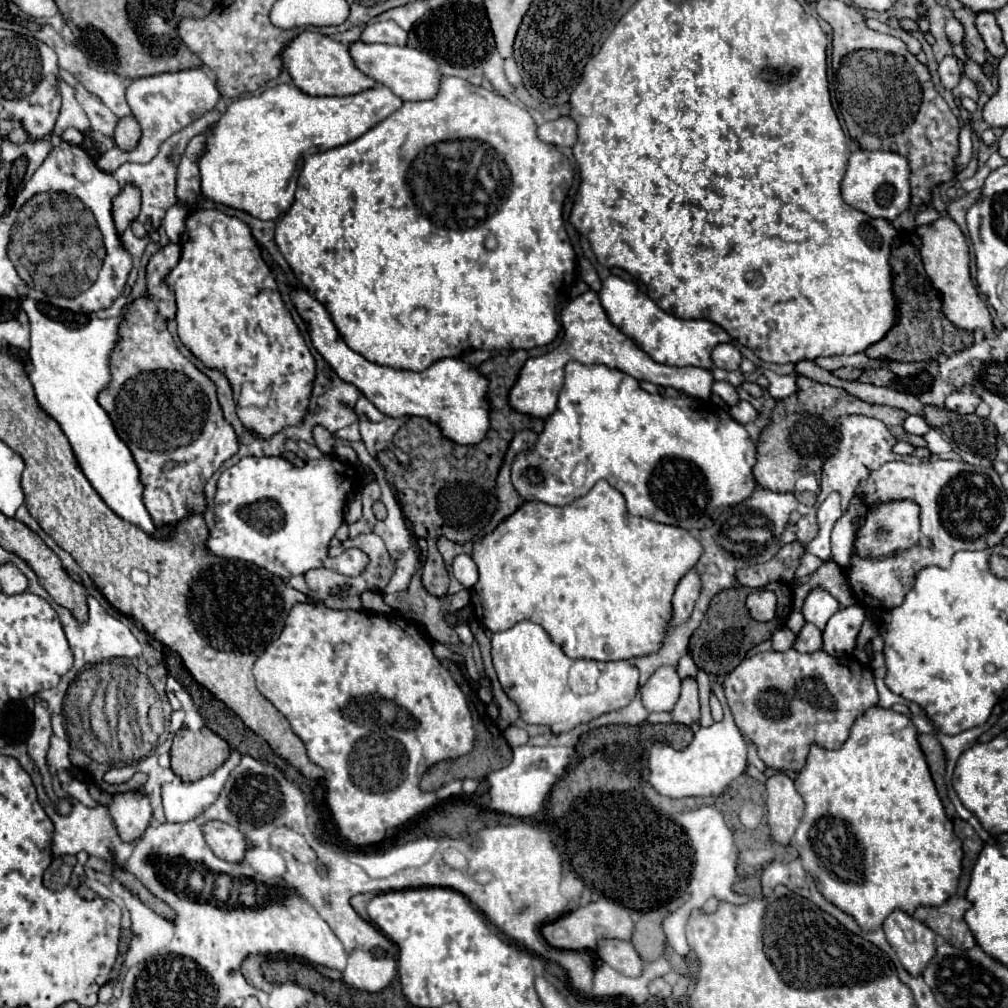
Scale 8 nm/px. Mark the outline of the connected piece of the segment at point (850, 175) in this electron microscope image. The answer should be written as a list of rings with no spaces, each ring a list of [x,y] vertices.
[[[857,149],[849,157],[847,173],[841,181],[841,195],[847,205],[867,213],[869,217],[883,217],[883,219],[897,219],[911,203],[911,189],[909,189],[909,161],[893,151],[865,151]]]

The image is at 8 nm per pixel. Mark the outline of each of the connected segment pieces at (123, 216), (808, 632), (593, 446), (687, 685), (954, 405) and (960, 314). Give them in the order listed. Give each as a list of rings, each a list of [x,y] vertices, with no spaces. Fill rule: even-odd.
[[[127,183],[113,199],[113,219],[121,235],[129,227],[129,223],[137,219],[139,211],[141,211],[141,191],[137,185]]]
[[[805,623],[803,629],[799,631],[799,635],[797,635],[793,647],[795,647],[797,651],[801,651],[801,653],[819,651],[821,649],[821,631],[815,629],[815,625]]]
[[[569,361],[565,365],[565,383],[559,393],[557,409],[547,417],[535,449],[525,449],[515,457],[511,465],[511,481],[523,501],[569,505],[583,497],[599,479],[605,479],[623,493],[631,515],[677,525],[683,529],[705,529],[721,515],[723,509],[737,505],[743,501],[743,497],[753,493],[757,487],[751,473],[753,465],[755,443],[751,441],[745,427],[737,423],[723,407],[705,399],[689,397],[685,393],[679,397],[649,395],[639,387],[637,379],[619,369]],[[581,463],[587,472],[577,468]],[[529,467],[539,469],[545,481],[539,485],[527,483],[523,473]]]
[[[685,677],[681,687],[681,697],[671,711],[673,721],[683,725],[693,725],[699,721],[699,695],[697,695],[697,681],[695,677]]]
[[[963,389],[963,391],[953,391],[947,401],[945,401],[945,409],[947,411],[955,411],[961,415],[969,415],[975,411],[975,407],[979,405],[979,397],[971,395],[971,389]]]
[[[945,215],[933,221],[931,225],[917,227],[917,235],[921,237],[921,259],[927,269],[927,275],[931,277],[935,289],[943,293],[943,313],[947,313],[947,319],[953,325],[959,325],[961,329],[981,329],[987,337],[993,337],[995,327],[989,309],[979,297],[969,275],[969,245],[959,225],[949,215]]]

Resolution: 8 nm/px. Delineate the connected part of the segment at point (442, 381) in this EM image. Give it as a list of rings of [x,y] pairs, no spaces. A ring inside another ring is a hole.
[[[303,287],[291,289],[291,301],[297,307],[299,315],[307,321],[311,341],[321,357],[331,365],[331,369],[347,383],[361,389],[361,393],[383,413],[389,417],[431,417],[431,421],[439,421],[439,427],[451,441],[459,441],[461,445],[475,445],[475,441],[483,439],[487,433],[487,405],[483,405],[483,393],[487,391],[487,381],[479,377],[479,371],[469,363],[447,357],[429,365],[425,371],[399,371],[391,367],[381,367],[377,363],[367,361],[363,355],[355,353],[347,347],[347,343],[337,333],[327,309],[311,297]]]

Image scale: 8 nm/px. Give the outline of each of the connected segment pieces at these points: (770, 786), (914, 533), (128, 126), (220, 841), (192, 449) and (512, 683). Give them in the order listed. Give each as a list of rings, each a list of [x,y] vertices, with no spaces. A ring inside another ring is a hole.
[[[775,773],[767,779],[767,813],[773,839],[787,845],[803,817],[803,797],[799,797],[793,779]]]
[[[911,499],[881,501],[881,503],[871,505],[867,519],[857,531],[857,537],[853,543],[853,555],[861,559],[885,559],[897,551],[911,549],[913,545],[919,543],[919,539],[923,539],[921,521],[919,521],[919,505]]]
[[[123,117],[119,119],[117,127],[115,127],[115,145],[123,151],[131,151],[137,147],[139,139],[141,139],[141,129],[139,123],[135,121],[135,117]]]
[[[207,821],[203,827],[203,835],[211,851],[225,861],[241,861],[247,849],[245,837],[231,825],[221,821]]]
[[[169,243],[161,247],[147,265],[147,295],[133,299],[123,309],[119,323],[119,339],[109,355],[111,385],[99,395],[99,403],[107,409],[115,423],[115,429],[123,441],[127,441],[145,485],[143,501],[157,527],[177,523],[189,513],[201,513],[205,509],[203,485],[221,467],[225,459],[237,453],[237,439],[229,423],[223,421],[223,413],[217,403],[215,383],[201,373],[187,357],[183,357],[167,331],[167,321],[175,317],[175,297],[163,283],[163,277],[177,265],[181,257],[181,245]]]
[[[521,621],[507,631],[493,633],[491,655],[501,689],[513,703],[517,703],[521,719],[525,723],[545,725],[555,735],[569,733],[579,725],[585,725],[609,711],[629,705],[639,689],[639,669],[635,667],[633,661],[625,659],[599,663],[601,675],[595,693],[589,695],[573,693],[567,683],[567,673],[575,661],[569,659],[559,649],[559,645],[551,641],[547,631],[533,621]]]

